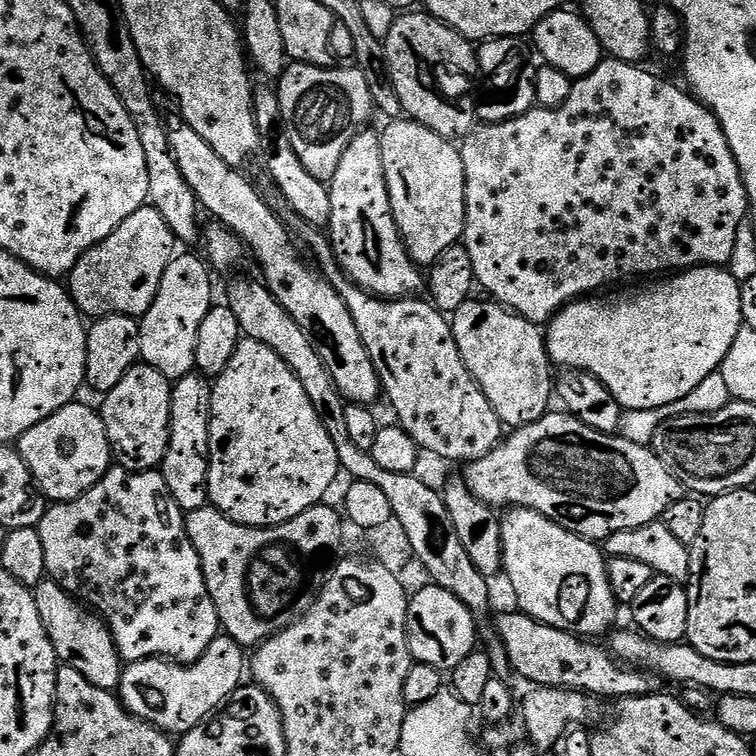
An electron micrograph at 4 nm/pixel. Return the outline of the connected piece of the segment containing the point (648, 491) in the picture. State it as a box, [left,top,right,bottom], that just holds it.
[462,410,686,542]

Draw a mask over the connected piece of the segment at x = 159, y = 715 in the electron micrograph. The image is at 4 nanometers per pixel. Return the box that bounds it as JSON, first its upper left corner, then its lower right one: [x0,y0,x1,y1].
[118,634,246,734]

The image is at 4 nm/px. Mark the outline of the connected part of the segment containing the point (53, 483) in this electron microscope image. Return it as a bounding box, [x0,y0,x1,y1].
[18,403,114,502]

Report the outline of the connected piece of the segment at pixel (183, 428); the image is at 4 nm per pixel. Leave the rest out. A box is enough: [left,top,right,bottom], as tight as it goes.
[164,374,212,514]

